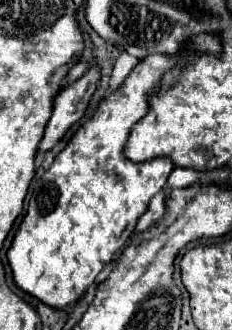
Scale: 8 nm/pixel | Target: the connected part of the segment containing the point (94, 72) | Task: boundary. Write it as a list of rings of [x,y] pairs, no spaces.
[[[89,68],[85,76],[81,76],[75,84],[71,84],[69,88],[61,90],[53,102],[53,116],[47,122],[45,128],[45,136],[39,144],[39,152],[47,152],[51,150],[63,136],[65,132],[83,118],[89,100],[95,92],[99,80],[99,68]]]

